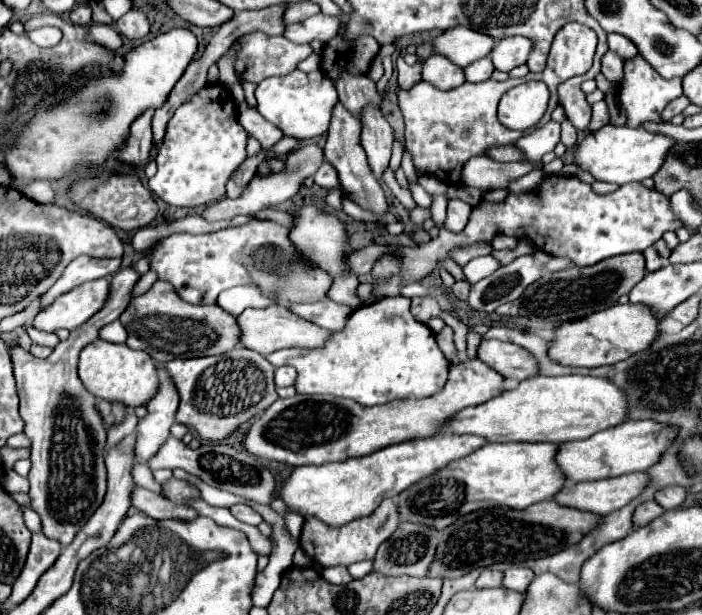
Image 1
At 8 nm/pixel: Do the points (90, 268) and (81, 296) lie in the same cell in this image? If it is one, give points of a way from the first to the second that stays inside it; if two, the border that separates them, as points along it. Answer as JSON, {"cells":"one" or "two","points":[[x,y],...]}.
{"cells":"two","points":[[41,310],[52,305],[60,295],[69,293],[72,289],[88,281],[110,278]]}

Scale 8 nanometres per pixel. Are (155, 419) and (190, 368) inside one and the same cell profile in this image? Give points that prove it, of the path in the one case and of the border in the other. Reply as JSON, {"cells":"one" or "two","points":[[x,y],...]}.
{"cells":"two","points":[[162,371],[169,375],[179,395],[179,407],[175,422]]}

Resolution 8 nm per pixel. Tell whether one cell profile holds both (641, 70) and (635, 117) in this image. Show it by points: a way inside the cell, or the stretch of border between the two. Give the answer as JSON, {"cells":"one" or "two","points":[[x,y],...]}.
{"cells":"one","points":[[637,81]]}

